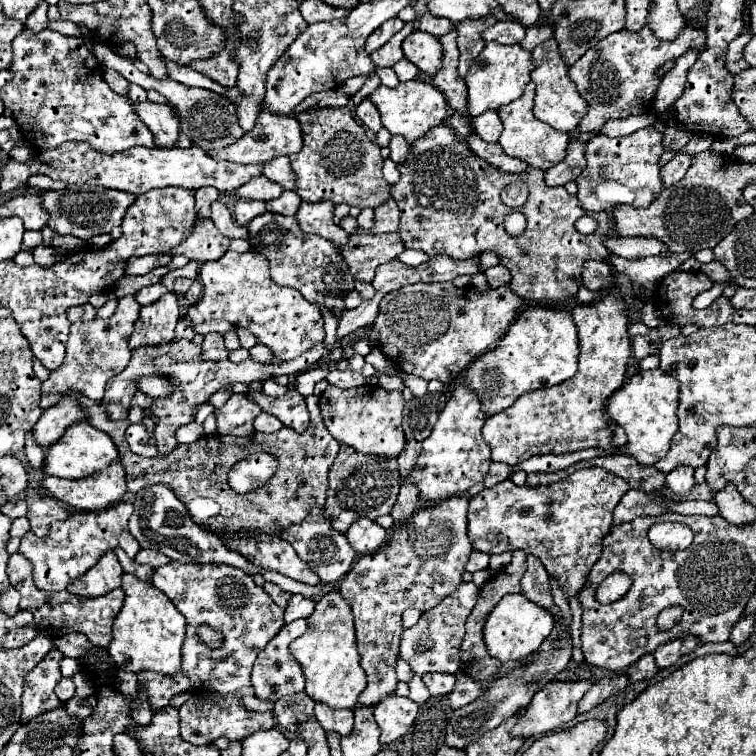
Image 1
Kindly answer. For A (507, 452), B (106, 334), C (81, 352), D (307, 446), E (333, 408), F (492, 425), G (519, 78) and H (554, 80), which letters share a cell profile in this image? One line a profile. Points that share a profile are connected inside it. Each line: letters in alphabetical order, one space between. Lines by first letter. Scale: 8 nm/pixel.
A F
B C
D
E
G
H

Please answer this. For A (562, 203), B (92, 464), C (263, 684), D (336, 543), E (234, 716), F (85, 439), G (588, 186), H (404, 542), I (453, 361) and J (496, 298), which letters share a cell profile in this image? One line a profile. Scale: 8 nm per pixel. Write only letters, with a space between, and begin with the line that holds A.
A
B F
C
D
E
G
H
I J

